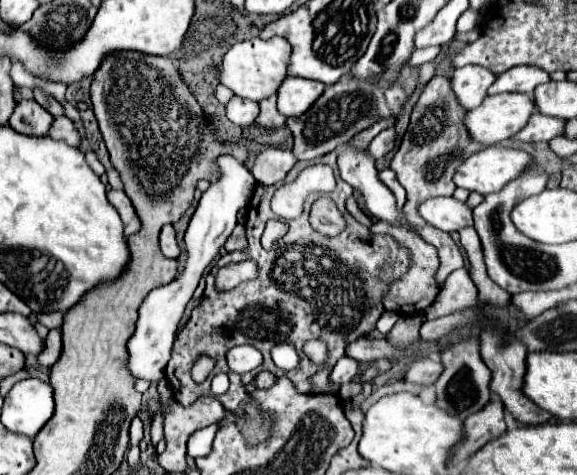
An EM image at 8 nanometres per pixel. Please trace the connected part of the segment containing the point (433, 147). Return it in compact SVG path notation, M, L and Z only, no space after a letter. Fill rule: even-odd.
M434 76L426 88L422 90L418 102L414 104L412 110L412 118L410 118L410 126L402 138L400 150L396 152L396 156L390 162L390 168L396 172L396 178L400 180L400 184L406 188L406 204L404 204L404 212L408 216L408 220L414 224L414 228L420 232L420 236L436 246L438 250L438 258L440 258L440 266L436 272L436 280L438 286L444 286L446 276L464 266L464 258L460 254L460 248L454 244L454 240L450 238L448 232L442 232L430 224L426 224L418 212L416 206L430 196L452 196L454 192L454 182L452 176L456 172L456 168L474 152L482 150L482 144L470 142L468 130L464 126L464 108L456 102L454 92L450 90L450 82L444 76Z

